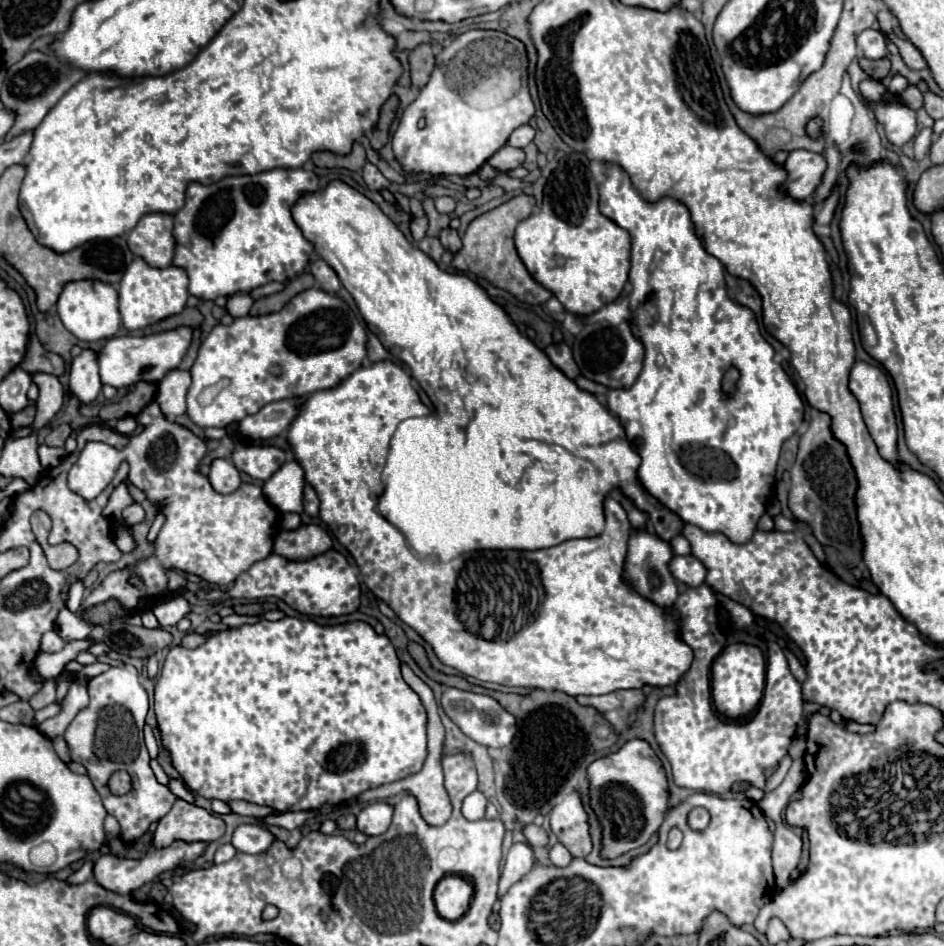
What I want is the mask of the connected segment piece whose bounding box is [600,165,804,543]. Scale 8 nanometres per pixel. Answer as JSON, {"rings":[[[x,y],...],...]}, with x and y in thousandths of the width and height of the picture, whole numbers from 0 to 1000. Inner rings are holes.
{"rings":[[[642,174],[642,191],[636,196],[636,225],[642,227],[644,232],[648,232],[659,242],[663,242],[667,246],[667,253],[669,253],[669,265],[667,265],[669,267],[669,272],[667,272],[669,274],[669,284],[667,284],[667,299],[669,299],[667,329],[669,329],[669,337],[667,337],[667,344],[669,344],[669,352],[674,354],[674,358],[678,358],[678,363],[682,365],[684,375],[682,375],[680,394],[676,396],[674,405],[667,411],[646,413],[644,432],[657,443],[657,449],[661,451],[663,462],[669,468],[669,475],[680,483],[680,492],[676,496],[676,506],[682,511],[686,521],[691,521],[695,527],[701,527],[699,532],[706,534],[710,540],[718,542],[725,549],[725,553],[733,553],[733,555],[742,557],[748,563],[767,563],[767,566],[771,566],[771,570],[775,570],[775,574],[792,574],[792,570],[797,570],[797,566],[801,561],[801,555],[803,555],[805,547],[811,542],[811,534],[822,525],[820,511],[822,511],[822,492],[824,492],[824,483],[826,483],[826,477],[828,477],[828,468],[833,464],[837,464],[841,460],[841,456],[847,451],[850,439],[852,439],[852,426],[850,426],[843,409],[839,407],[837,399],[833,396],[833,392],[822,382],[818,382],[820,379],[820,369],[805,354],[799,331],[794,327],[778,320],[771,314],[765,278],[758,272],[754,272],[746,265],[742,253],[735,246],[731,225],[722,215],[718,215],[714,210],[701,210],[693,217],[684,215],[674,204],[674,200],[669,198],[665,185],[655,174]],[[769,388],[780,388],[784,392],[782,413],[771,424],[765,420],[765,411],[763,411]]]}

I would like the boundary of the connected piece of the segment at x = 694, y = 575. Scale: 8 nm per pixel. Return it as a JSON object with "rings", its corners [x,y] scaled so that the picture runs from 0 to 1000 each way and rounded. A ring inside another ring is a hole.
{"rings":[[[716,587],[710,595],[710,604],[718,614],[731,621],[739,621],[748,612],[748,599],[735,587]]]}

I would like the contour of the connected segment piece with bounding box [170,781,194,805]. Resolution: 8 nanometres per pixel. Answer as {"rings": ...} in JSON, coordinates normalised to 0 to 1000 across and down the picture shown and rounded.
{"rings":[[[180,826],[180,836],[182,836],[189,845],[195,845],[195,847],[199,847],[199,849],[206,851],[206,840],[203,840],[191,826]]]}

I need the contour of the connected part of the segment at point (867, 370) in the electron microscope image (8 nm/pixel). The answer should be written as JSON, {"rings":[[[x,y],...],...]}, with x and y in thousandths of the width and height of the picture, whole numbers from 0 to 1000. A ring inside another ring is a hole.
{"rings":[[[907,382],[900,392],[900,413],[911,426],[915,447],[917,447],[919,458],[926,464],[932,481],[936,485],[941,485],[943,489],[949,489],[949,494],[951,494],[951,487],[949,487],[949,441],[947,441],[947,432],[945,432],[945,411],[943,411],[936,390],[915,384],[915,382]]]}

